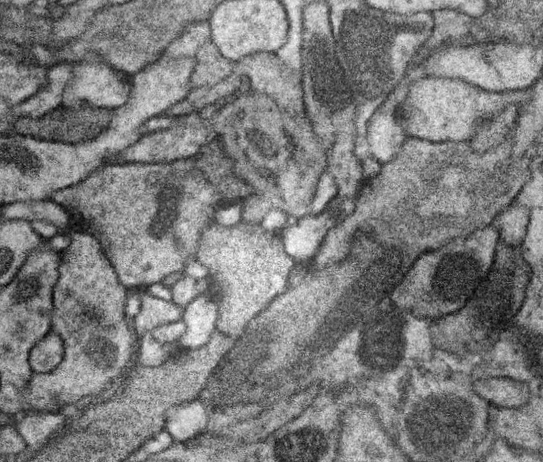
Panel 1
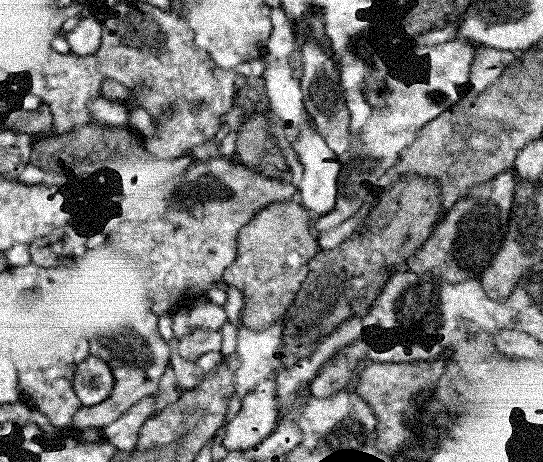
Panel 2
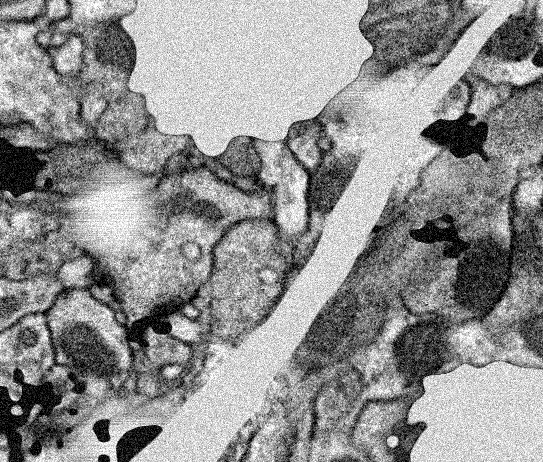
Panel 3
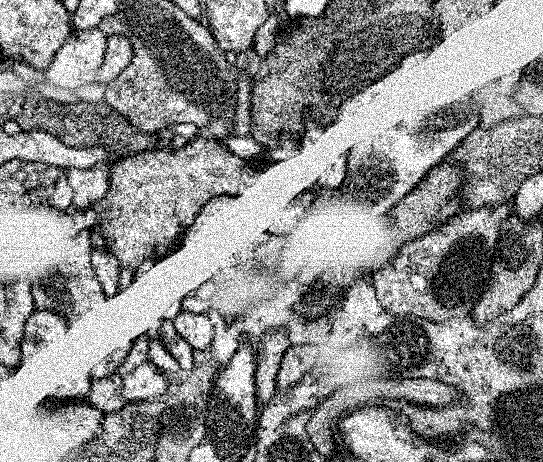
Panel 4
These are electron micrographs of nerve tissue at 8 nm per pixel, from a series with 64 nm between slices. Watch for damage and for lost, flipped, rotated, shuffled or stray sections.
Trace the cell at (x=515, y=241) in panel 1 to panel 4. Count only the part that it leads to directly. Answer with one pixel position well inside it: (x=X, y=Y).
(x=529, y=202)

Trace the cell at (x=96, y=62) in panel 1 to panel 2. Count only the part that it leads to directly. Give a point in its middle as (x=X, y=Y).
(x=104, y=112)

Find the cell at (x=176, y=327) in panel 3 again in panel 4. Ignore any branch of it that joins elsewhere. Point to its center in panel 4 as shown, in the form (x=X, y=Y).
(x=197, y=329)

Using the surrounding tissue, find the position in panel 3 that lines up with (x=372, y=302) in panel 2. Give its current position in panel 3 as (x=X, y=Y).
(x=372, y=343)

